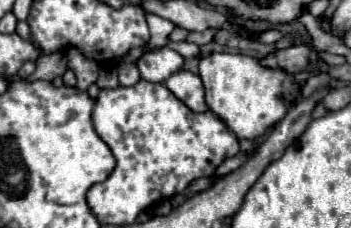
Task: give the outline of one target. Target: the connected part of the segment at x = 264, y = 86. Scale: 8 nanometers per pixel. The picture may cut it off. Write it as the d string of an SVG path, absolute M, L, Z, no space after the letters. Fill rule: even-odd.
M212 53L202 57L198 63L198 75L204 83L210 111L222 117L226 127L244 139L256 139L270 125L280 121L296 99L298 85L306 81L306 73L292 77L278 69L264 69L252 57L232 53Z

